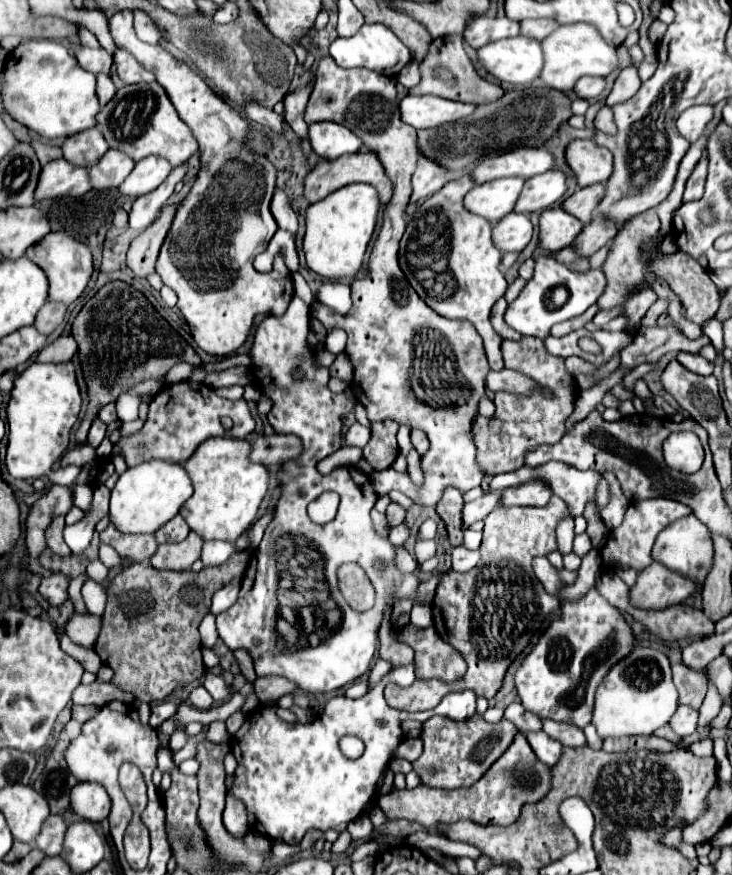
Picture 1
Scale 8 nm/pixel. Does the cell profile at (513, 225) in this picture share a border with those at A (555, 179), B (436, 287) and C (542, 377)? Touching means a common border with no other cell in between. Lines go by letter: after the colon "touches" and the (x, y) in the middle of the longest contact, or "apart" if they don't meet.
A: touches (521, 212)
B: touches (493, 240)
C: apart

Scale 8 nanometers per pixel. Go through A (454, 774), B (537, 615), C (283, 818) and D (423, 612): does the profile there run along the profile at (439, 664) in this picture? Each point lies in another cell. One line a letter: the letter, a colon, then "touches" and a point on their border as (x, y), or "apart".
A: apart
B: touches (454, 649)
C: touches (415, 669)
D: touches (419, 627)

